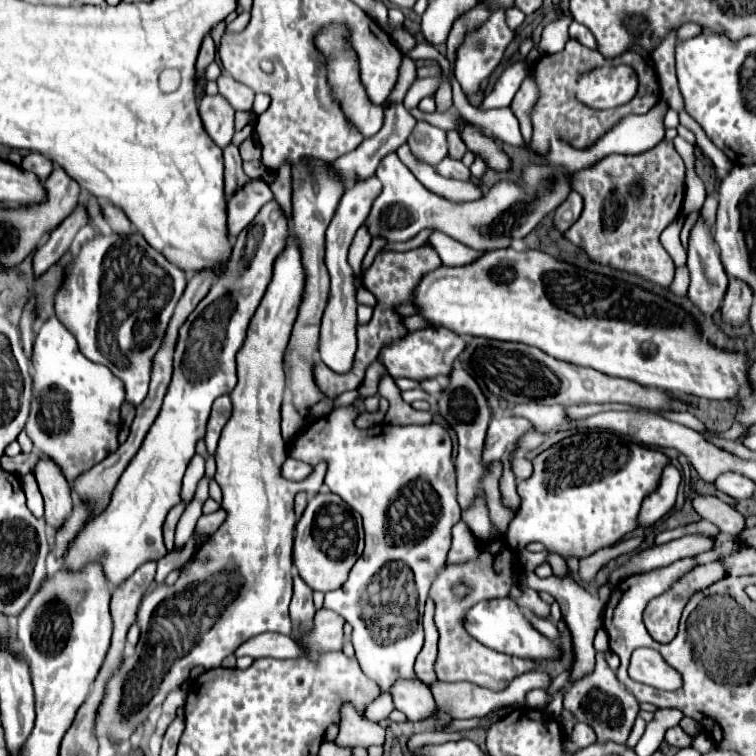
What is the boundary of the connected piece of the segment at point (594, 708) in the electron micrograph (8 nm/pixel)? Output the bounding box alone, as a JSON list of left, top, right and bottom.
[563,652,639,744]

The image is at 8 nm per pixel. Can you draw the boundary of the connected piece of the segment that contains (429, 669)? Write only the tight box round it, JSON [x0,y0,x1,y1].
[415,600,437,684]

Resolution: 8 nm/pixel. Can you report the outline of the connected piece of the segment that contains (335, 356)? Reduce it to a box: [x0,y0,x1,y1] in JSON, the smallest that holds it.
[319,175,381,374]

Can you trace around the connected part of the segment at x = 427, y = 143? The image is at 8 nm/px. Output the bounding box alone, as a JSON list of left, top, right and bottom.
[407,122,447,166]

